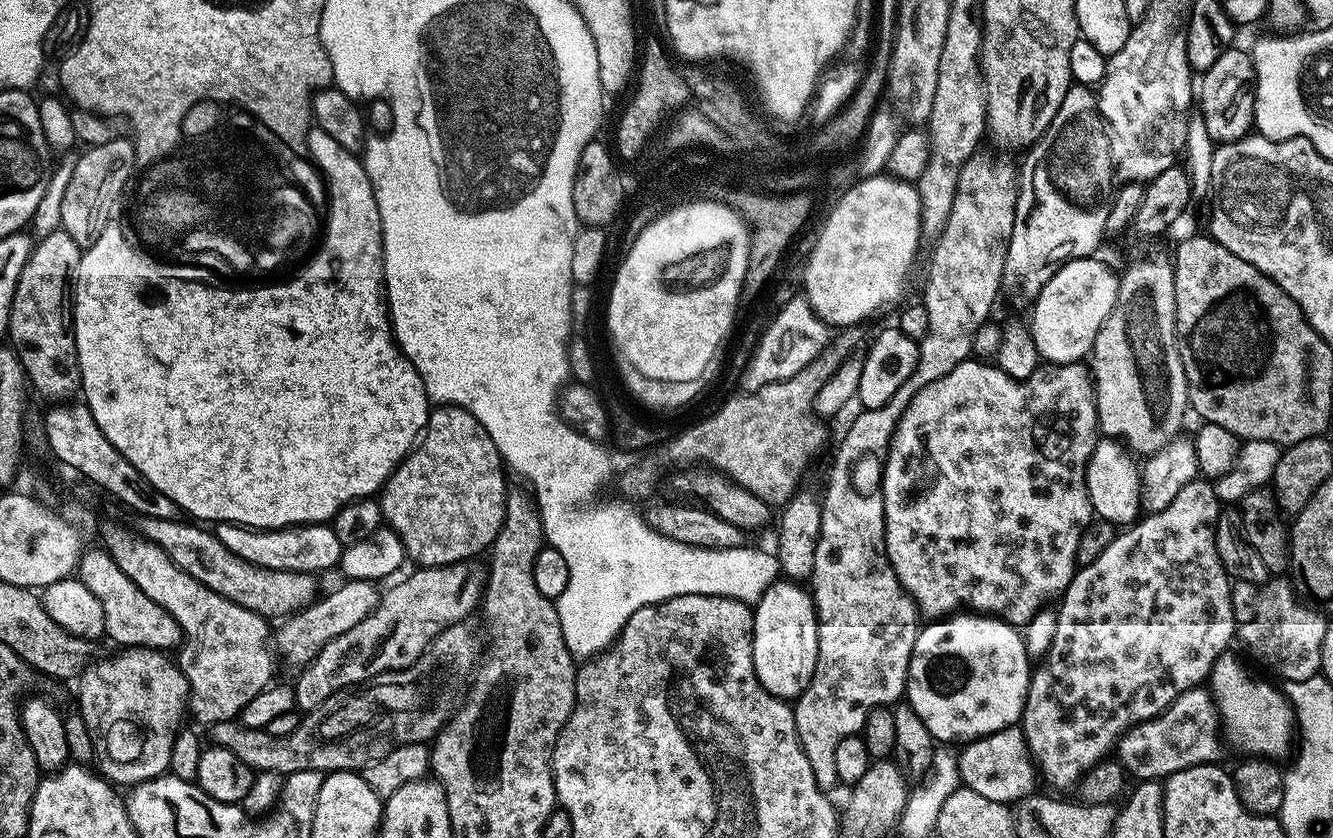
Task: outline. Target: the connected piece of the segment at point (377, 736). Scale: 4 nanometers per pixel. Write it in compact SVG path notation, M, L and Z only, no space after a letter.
M461 622L439 632L414 663L397 672L383 672L377 679L343 688L330 698L300 716L300 725L290 734L270 734L263 728L248 728L235 719L211 725L210 732L215 747L230 750L246 767L256 772L278 772L287 778L302 770L314 770L321 774L329 772L355 772L369 768L374 762L386 758L395 748L404 744L422 744L431 741L443 732L448 721L459 710L470 691L470 681L481 663L480 636L471 628L471 623Z

